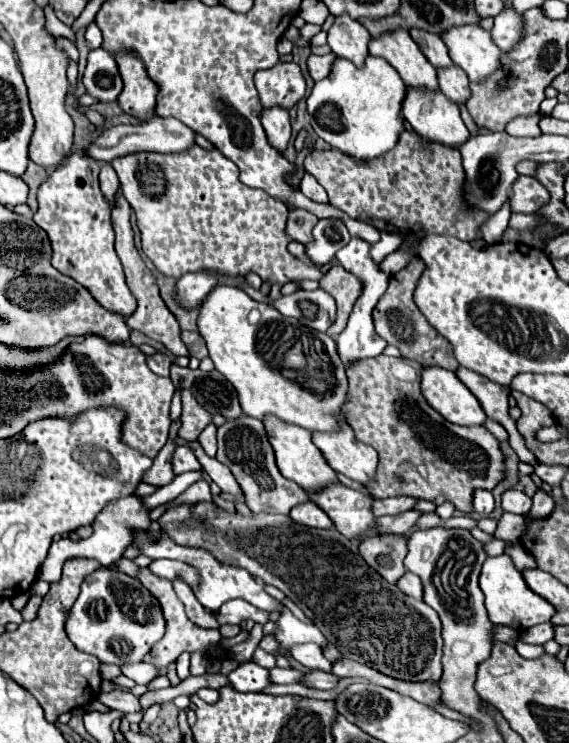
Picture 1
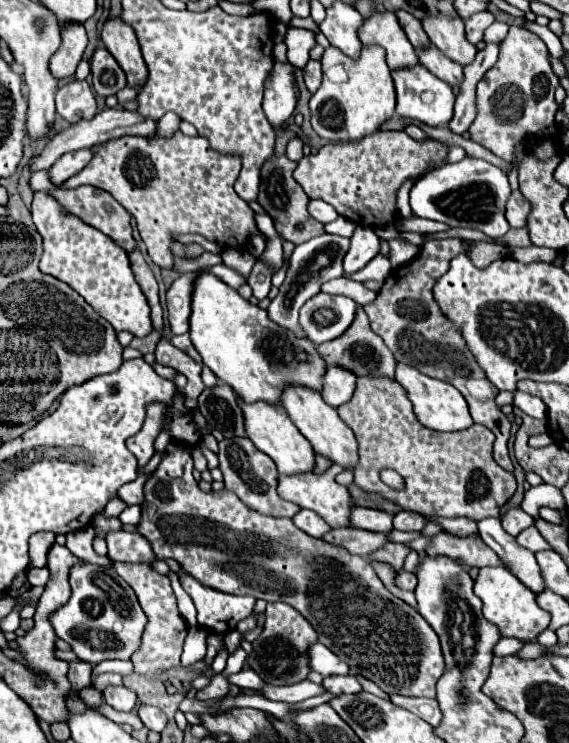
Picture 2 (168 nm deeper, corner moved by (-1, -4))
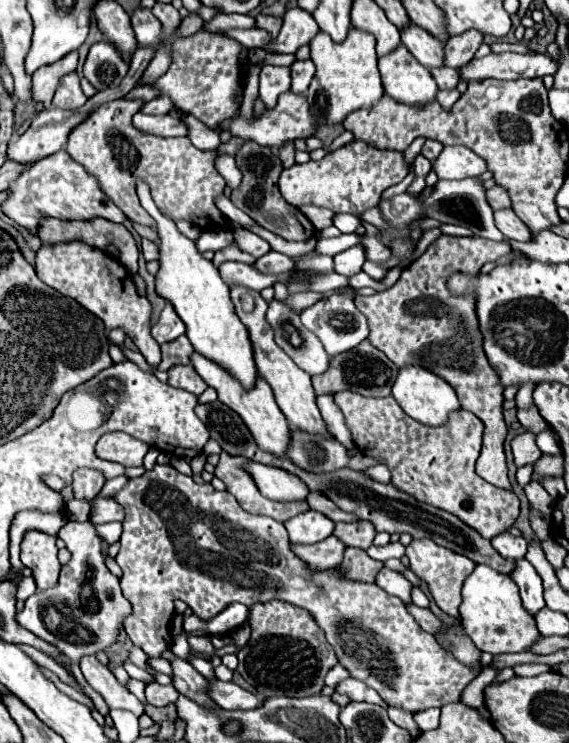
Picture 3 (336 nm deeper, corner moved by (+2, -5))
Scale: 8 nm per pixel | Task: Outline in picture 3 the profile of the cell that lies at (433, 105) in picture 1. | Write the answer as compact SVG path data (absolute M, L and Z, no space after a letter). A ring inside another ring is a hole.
M402 45L378 59L378 71L384 91L400 103L426 105L436 99L434 77Z

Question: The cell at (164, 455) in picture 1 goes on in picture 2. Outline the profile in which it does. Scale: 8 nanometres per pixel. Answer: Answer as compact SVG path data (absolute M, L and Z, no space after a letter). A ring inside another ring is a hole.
M149 474L137 476L137 480L121 486L121 490L117 492L117 496L119 496L121 500L125 500L129 506L131 506L131 504L141 504L143 498L145 498L145 496L143 496L143 486L145 486L147 478L149 478Z

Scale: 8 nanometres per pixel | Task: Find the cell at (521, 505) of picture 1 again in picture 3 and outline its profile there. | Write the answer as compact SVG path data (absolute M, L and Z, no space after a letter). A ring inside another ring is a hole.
M508 531L492 539L492 547L504 557L504 559L522 559L526 555L526 541L522 537L512 537Z

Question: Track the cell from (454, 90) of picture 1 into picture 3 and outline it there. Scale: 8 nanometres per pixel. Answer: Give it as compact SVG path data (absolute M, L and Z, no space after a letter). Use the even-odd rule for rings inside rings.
M408 23L402 31L400 31L400 39L406 45L406 49L428 69L432 67L442 67L442 57L444 57L444 49L442 43L438 39L434 39L434 35L426 33L422 27L418 27L416 23Z

